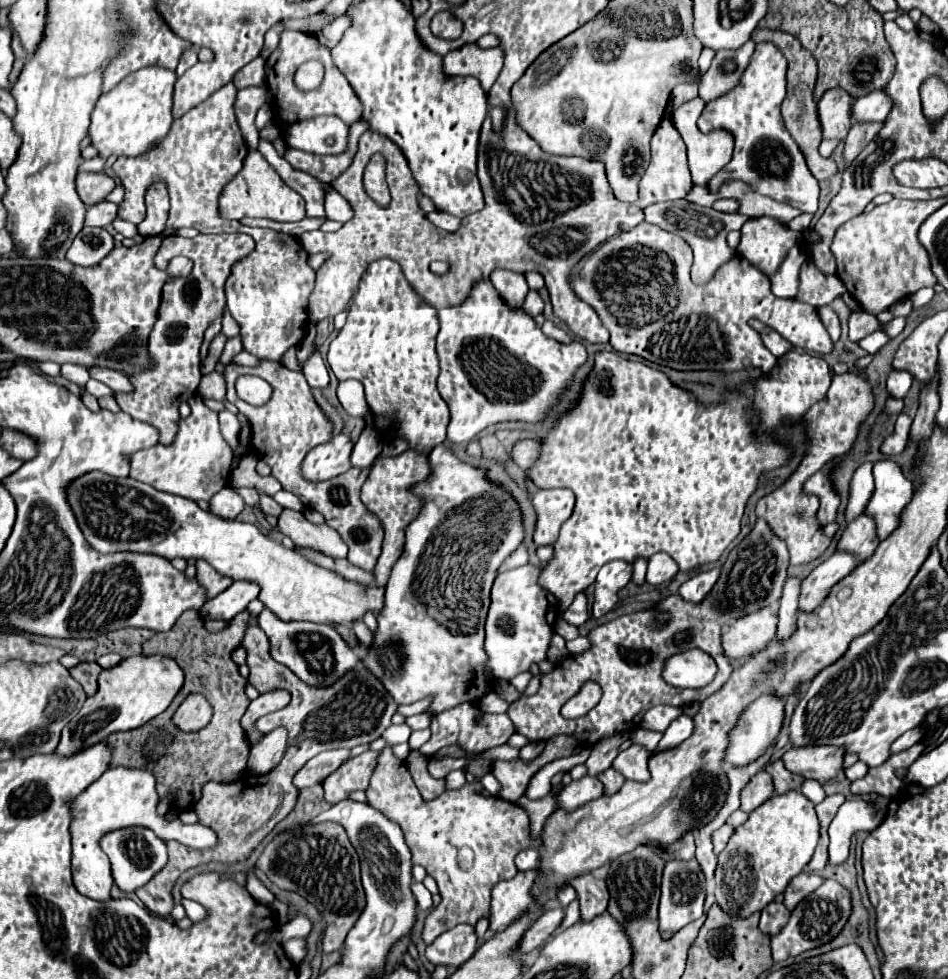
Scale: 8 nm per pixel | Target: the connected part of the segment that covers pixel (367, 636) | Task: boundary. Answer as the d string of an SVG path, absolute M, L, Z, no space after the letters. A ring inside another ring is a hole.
M355 621L355 625L353 625L351 629L353 629L353 633L357 635L359 643L363 643L363 645L371 645L371 641L373 641L373 633L369 631L369 627L367 627L363 621Z

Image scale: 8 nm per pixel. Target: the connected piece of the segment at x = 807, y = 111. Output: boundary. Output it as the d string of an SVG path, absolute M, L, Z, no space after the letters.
M755 29L755 33L751 35L751 39L759 45L763 41L771 41L787 59L787 97L783 101L781 113L783 113L783 121L787 131L791 133L791 137L797 141L799 149L803 151L805 159L807 159L807 167L809 171L819 179L829 179L831 175L835 175L837 165L831 159L823 159L817 151L819 143L821 143L821 127L819 127L819 119L817 119L817 103L813 101L813 87L815 87L815 79L817 79L817 63L811 57L811 53L807 53L801 43L789 35L789 33L781 33L781 31L771 31L771 29Z

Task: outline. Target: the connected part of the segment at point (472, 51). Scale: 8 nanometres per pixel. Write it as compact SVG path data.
M463 45L443 57L443 71L447 75L471 75L481 81L485 91L491 89L503 67L503 51L499 47L481 49L477 45Z

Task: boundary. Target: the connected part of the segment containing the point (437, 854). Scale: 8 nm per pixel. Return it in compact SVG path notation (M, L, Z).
M389 747L379 753L369 787L365 789L369 805L387 813L389 819L395 819L395 823L403 829L413 863L425 867L439 885L441 903L427 915L421 933L427 945L445 933L447 927L451 929L459 923L477 925L479 919L489 917L491 887L517 873L513 861L515 855L523 847L544 848L540 837L531 839L529 815L523 807L499 797L483 795L479 789L481 785L475 781L473 785L465 785L457 791L445 791L437 799L425 801L419 795L405 763L397 759Z

